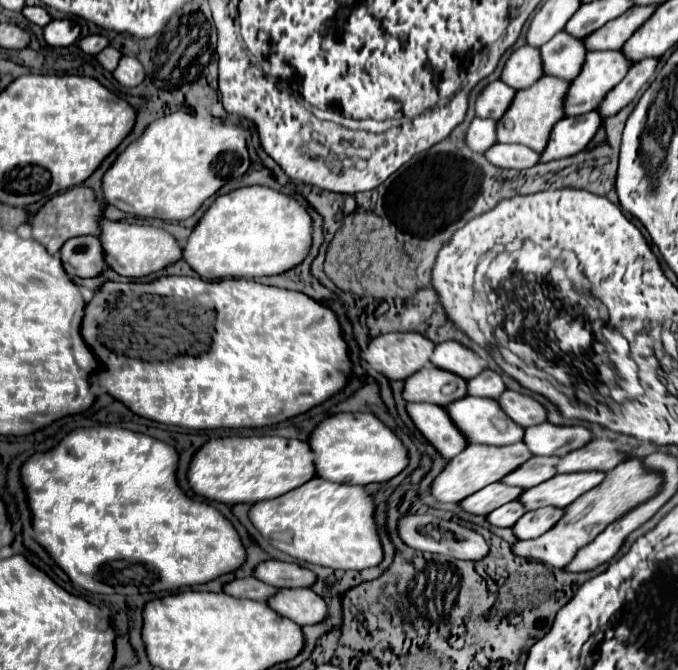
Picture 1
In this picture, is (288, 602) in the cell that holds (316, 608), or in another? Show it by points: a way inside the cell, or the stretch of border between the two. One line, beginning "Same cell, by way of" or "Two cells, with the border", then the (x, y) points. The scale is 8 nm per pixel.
Same cell, by way of (301, 599)

